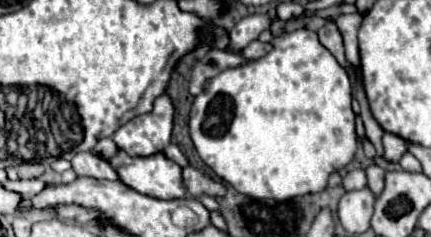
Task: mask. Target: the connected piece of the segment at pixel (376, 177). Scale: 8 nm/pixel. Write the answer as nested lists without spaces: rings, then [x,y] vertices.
[[[370,166],[366,170],[366,176],[368,176],[368,188],[372,190],[372,194],[380,196],[380,192],[384,188],[384,170],[378,166]]]

